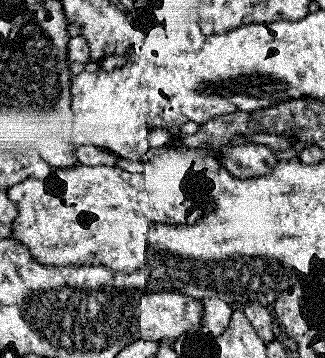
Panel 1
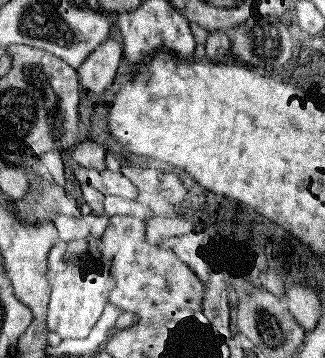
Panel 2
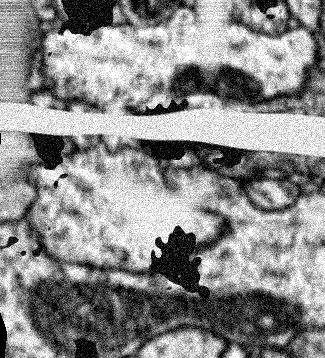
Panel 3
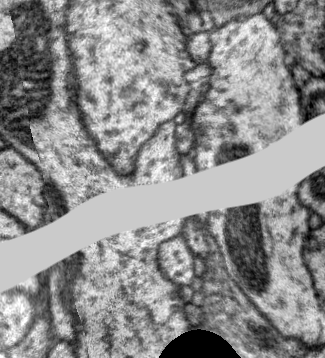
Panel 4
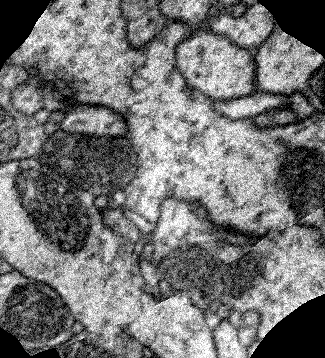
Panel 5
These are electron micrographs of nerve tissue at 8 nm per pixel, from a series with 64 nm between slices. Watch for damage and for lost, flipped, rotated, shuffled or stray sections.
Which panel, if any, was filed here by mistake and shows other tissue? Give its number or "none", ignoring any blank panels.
2

